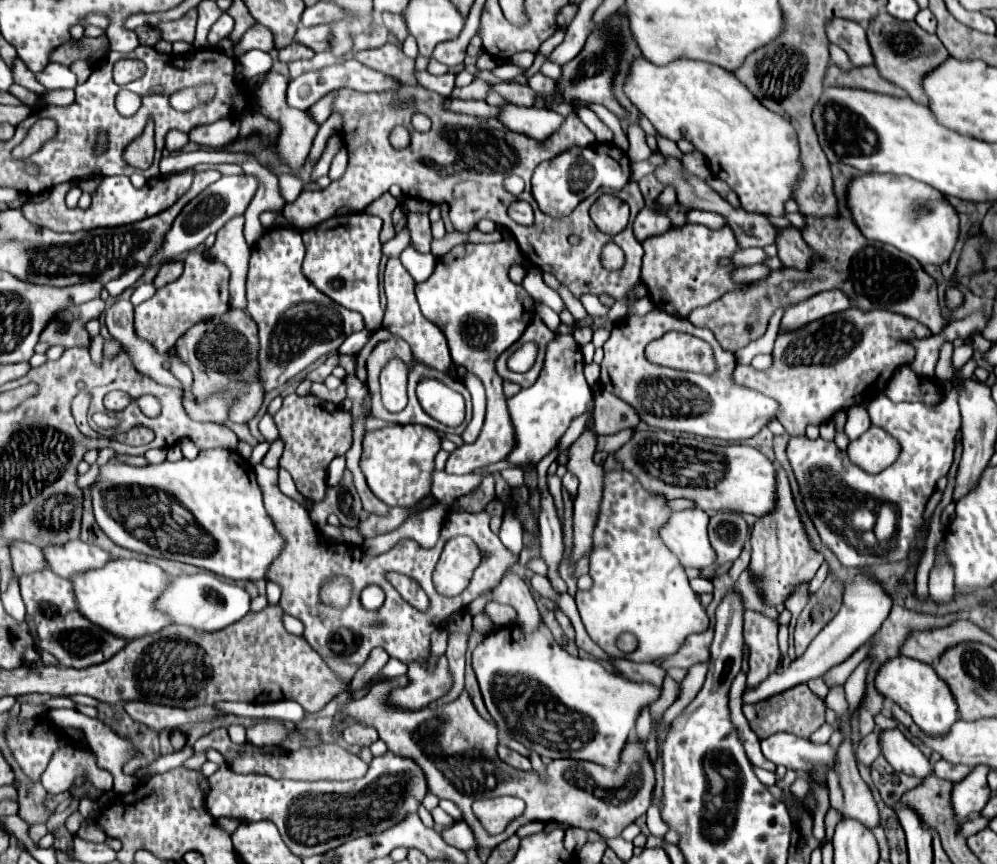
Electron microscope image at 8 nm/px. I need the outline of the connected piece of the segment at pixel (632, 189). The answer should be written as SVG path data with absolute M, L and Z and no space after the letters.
M632 180L632 182L628 182L628 186L624 186L624 190L606 190L606 194L614 194L614 196L618 196L618 198L626 198L626 204L630 206L630 222L634 222L634 218L636 218L636 214L642 210L642 206L644 206L644 198L642 198L642 194L640 194L640 188L638 188L638 184Z

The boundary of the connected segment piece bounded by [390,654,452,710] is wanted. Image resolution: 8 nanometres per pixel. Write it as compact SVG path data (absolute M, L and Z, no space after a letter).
M430 654L424 662L412 662L408 666L410 686L394 690L392 698L390 698L396 706L416 710L416 708L428 706L432 700L436 700L448 692L448 688L452 686L452 678L448 674L446 656L442 654L438 658L434 670L428 668L428 662L430 662Z

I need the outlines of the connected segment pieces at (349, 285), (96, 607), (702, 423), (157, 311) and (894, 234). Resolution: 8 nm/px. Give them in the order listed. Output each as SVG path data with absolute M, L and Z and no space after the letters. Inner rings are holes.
M366 212L334 216L310 230L302 232L306 258L302 264L304 276L328 298L344 308L360 312L366 328L374 332L382 326L384 310L378 300L378 270L382 258L382 242L378 240L382 218Z
M110 560L104 568L88 570L74 574L70 578L76 598L76 608L80 614L96 624L98 628L124 638L134 640L148 634L156 634L164 626L168 626L168 618L164 614L158 614L158 610L152 610L152 602L160 596L160 590L168 586L170 578L162 568L156 564L144 562L144 560Z
M654 308L646 316L628 316L612 328L610 340L604 344L600 386L618 396L620 400L628 402L628 406L632 406L638 412L640 420L652 428L668 432L688 432L726 442L740 442L752 438L772 418L776 418L776 402L752 388L736 384L732 378L734 368L734 352L724 350L708 328L692 326L692 322L684 318L674 318L664 310ZM670 330L690 332L692 336L706 340L716 354L718 372L706 376L648 362L644 350L650 344L650 340L656 340Z
M200 252L188 254L182 276L176 282L158 288L150 300L134 308L136 334L152 342L160 352L168 352L190 326L210 318L212 314L224 314L224 310L228 310L228 278L230 272L222 262Z
M864 174L854 178L848 184L848 208L852 214L854 224L860 228L860 232L868 240L884 242L900 252L916 258L920 264L942 264L950 258L954 250L954 242L958 240L958 214L952 208L952 204L946 200L944 194L934 190L932 186L924 182L916 182L912 178L904 176L892 176L892 174Z

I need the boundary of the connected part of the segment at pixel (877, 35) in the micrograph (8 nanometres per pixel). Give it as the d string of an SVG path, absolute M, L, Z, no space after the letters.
M884 10L870 22L866 36L874 56L874 66L878 68L880 76L904 88L912 100L928 104L928 98L924 98L924 90L922 90L922 78L950 56L948 50L944 50L944 44L938 40L938 36L924 32L920 26L916 26L916 22L896 20Z

